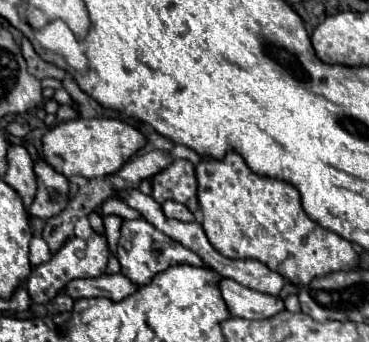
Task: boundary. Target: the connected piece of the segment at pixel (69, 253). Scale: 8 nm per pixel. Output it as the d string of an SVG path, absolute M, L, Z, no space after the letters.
M93 233L89 239L81 239L81 237L71 237L63 243L63 247L51 257L51 261L37 265L27 283L25 289L29 291L31 299L35 303L47 303L51 301L57 293L61 293L61 289L77 277L99 277L105 273L107 267L107 259L109 259L109 249L107 249L107 239L103 233Z

